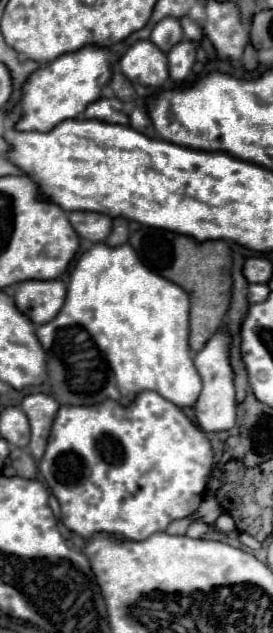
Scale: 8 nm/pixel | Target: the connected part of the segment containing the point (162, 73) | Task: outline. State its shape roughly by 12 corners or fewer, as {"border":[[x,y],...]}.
{"border":[[151,41],[133,43],[121,57],[131,83],[161,87],[167,55]]}

